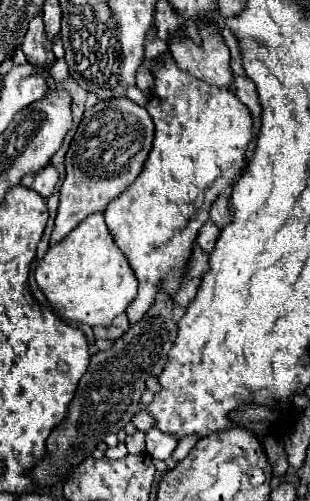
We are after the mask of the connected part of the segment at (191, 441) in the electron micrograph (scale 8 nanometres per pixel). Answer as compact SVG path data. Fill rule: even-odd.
M193 434L192 436L186 436L178 441L178 445L172 453L172 458L179 462L183 460L195 446L196 442L200 439L199 436Z

